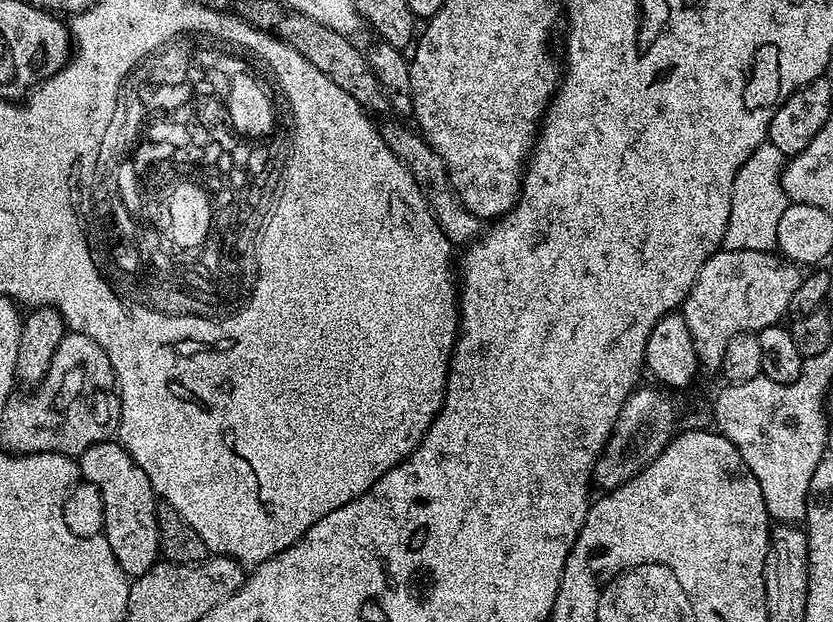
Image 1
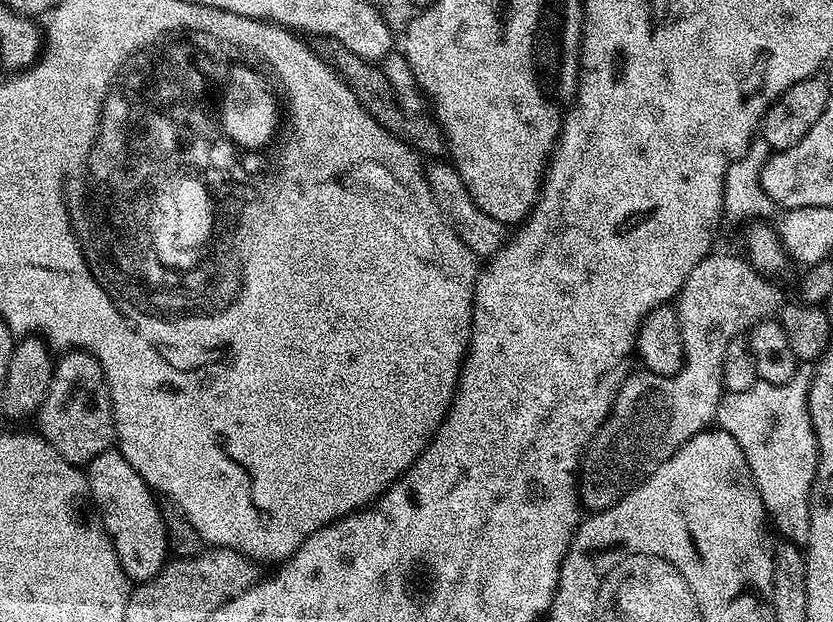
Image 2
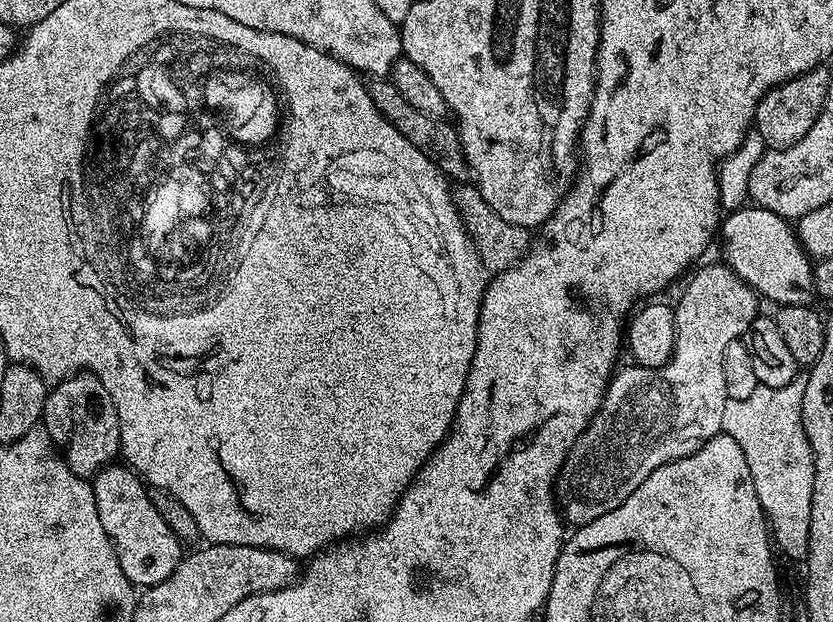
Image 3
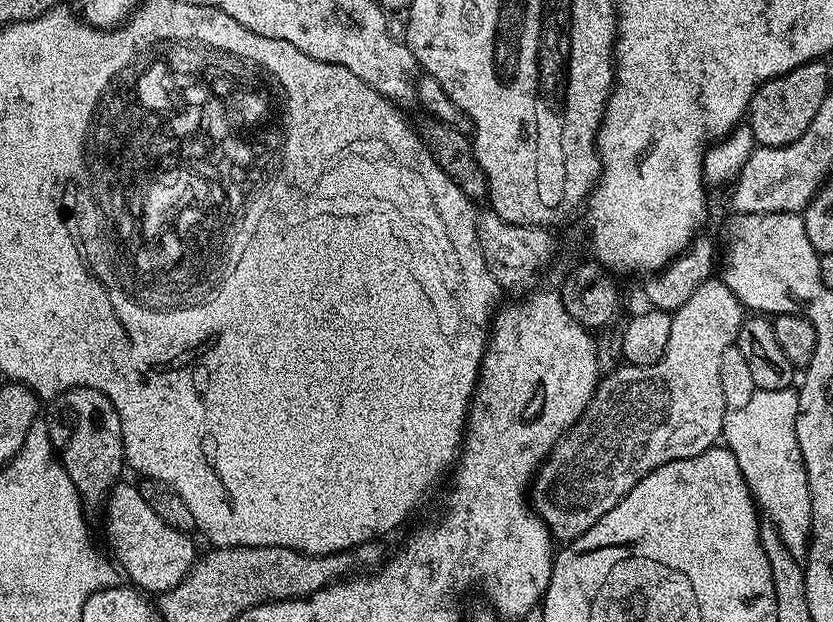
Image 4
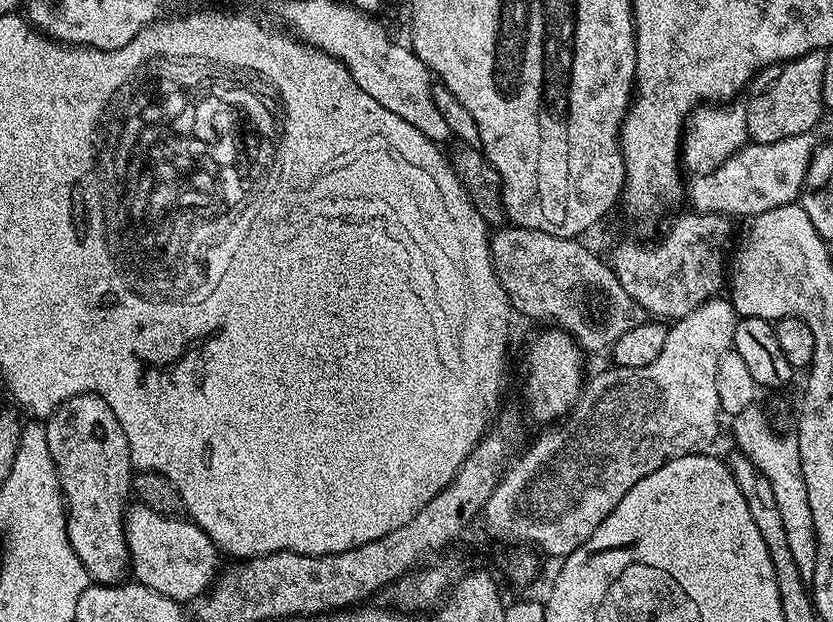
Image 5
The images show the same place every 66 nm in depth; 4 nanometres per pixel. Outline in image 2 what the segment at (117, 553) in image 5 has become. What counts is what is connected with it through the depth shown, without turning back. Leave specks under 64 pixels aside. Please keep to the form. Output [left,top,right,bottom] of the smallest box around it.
[38,350,116,466]

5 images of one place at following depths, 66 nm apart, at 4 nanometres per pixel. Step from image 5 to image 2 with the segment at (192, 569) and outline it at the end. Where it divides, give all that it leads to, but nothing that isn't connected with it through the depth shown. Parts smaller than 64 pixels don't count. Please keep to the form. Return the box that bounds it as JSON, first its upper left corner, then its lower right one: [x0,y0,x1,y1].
[86,450,170,581]

